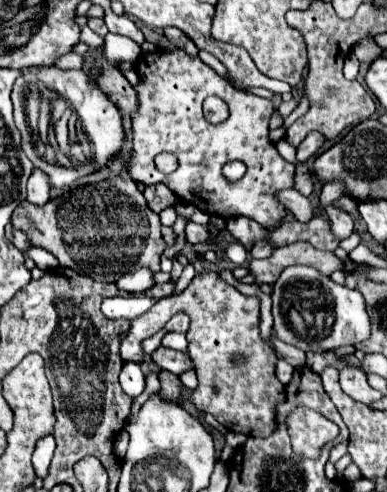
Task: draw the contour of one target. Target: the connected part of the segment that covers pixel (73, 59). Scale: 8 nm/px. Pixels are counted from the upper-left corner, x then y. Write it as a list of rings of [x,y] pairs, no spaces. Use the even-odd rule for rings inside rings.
[[[64,54],[62,58],[58,58],[58,62],[54,62],[58,68],[82,68],[84,58],[78,54]]]

